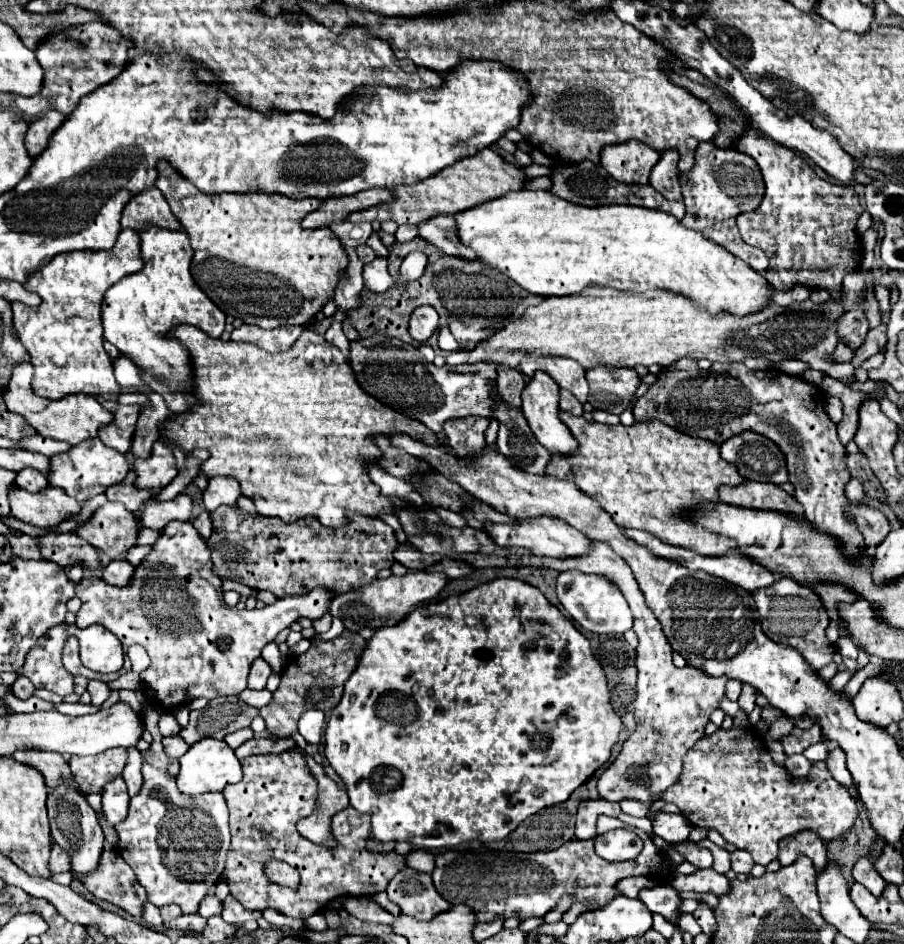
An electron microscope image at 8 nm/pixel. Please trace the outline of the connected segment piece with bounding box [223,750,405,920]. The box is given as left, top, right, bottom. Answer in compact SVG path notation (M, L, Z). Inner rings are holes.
M293 750L245 758L243 780L239 784L225 786L223 796L229 808L231 828L225 874L229 878L231 896L247 906L247 910L275 908L285 916L305 920L321 912L335 898L375 896L377 892L383 892L391 878L403 870L405 856L397 852L367 852L365 842L371 834L371 822L367 814L357 812L353 806L347 806L333 816L333 834L339 842L337 848L317 846L303 838L295 830L295 824L299 818L305 818L315 810L315 794L317 782L305 764L305 758ZM271 858L287 862L301 874L299 890L271 884L265 878L263 866Z

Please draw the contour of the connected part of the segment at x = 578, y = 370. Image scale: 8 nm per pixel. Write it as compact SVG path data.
M525 356L521 360L519 370L527 376L533 378L537 370L549 374L559 388L569 390L581 404L587 402L587 394L589 394L589 386L585 380L585 370L583 366L579 366L579 362L571 360L571 358L551 358L551 356Z

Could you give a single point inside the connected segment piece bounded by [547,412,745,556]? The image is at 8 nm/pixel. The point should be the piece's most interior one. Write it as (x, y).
(648, 476)

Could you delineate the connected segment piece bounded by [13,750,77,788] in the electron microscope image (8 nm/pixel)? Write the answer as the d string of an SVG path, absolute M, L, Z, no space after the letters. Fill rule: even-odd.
M17 750L13 754L15 760L23 762L23 764L29 764L33 768L37 768L43 776L45 776L45 782L47 782L47 788L55 788L59 778L65 776L69 784L77 786L75 780L73 780L73 774L69 770L69 764L65 762L65 758L57 752L45 752L45 750Z

